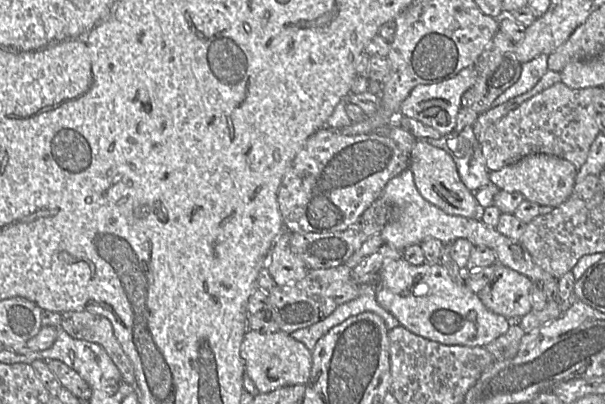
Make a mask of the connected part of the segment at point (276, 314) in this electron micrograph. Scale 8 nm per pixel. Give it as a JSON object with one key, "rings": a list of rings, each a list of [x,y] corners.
{"rings":[[[345,264],[328,269],[308,270],[302,280],[285,286],[275,285],[266,293],[265,310],[278,325],[279,331],[288,335],[296,330],[309,327],[325,319],[339,305],[362,294],[362,285],[352,280],[351,272],[352,269]]]}

